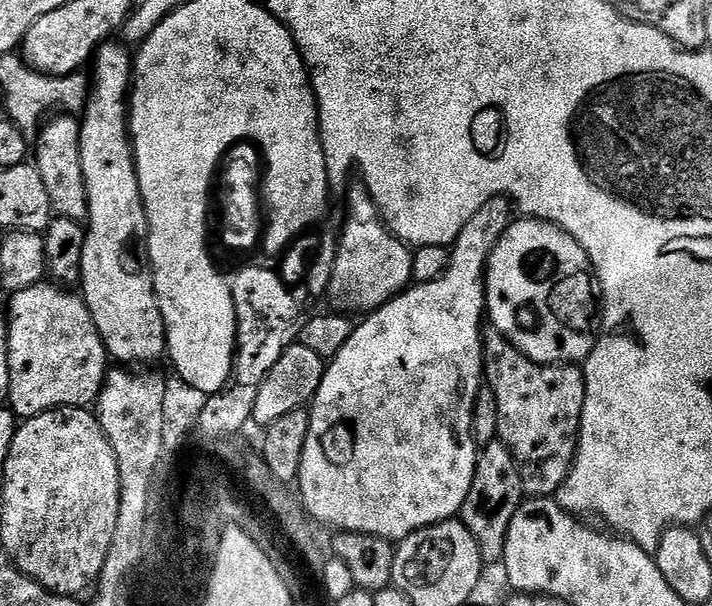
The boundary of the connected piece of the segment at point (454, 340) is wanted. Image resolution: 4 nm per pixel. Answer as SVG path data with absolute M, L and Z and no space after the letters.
M495 196L462 226L455 244L451 245L452 257L448 269L436 280L425 284L413 283L400 295L386 302L375 312L365 315L364 320L353 327L346 346L338 350L333 360L327 361L324 377L318 386L316 396L311 402L308 417L310 418L310 434L306 434L306 450L302 450L302 466L298 477L298 496L309 517L317 525L329 524L332 530L342 532L358 532L362 536L377 536L389 542L405 540L420 528L429 528L431 524L441 524L443 520L459 517L461 508L466 502L466 494L470 494L470 482L474 482L478 445L472 433L476 399L484 380L484 333L486 328L486 301L484 298L484 278L488 275L488 259L498 246L502 234L512 224L514 205L506 196Z

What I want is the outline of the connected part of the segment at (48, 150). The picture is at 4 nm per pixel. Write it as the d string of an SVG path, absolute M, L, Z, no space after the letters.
M53 115L39 129L34 140L34 163L38 174L42 174L42 183L46 186L46 194L50 198L53 213L71 220L87 221L88 199L86 198L86 178L82 178L80 120L75 115Z

